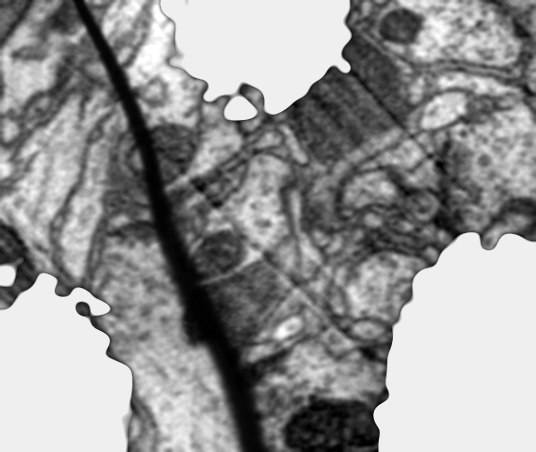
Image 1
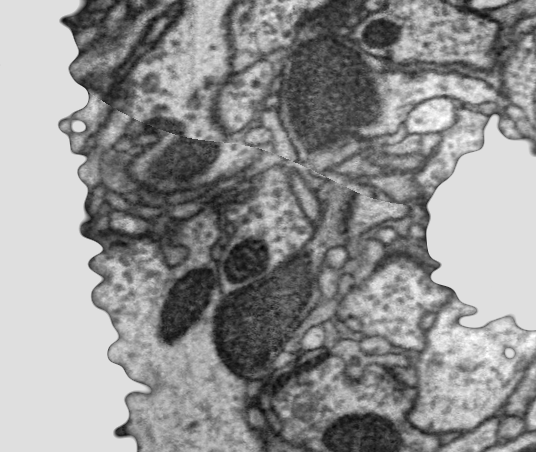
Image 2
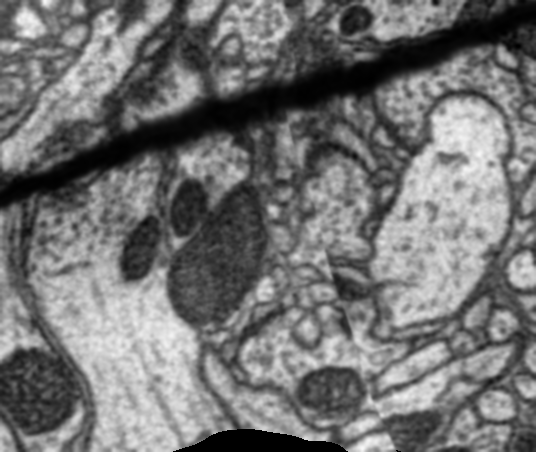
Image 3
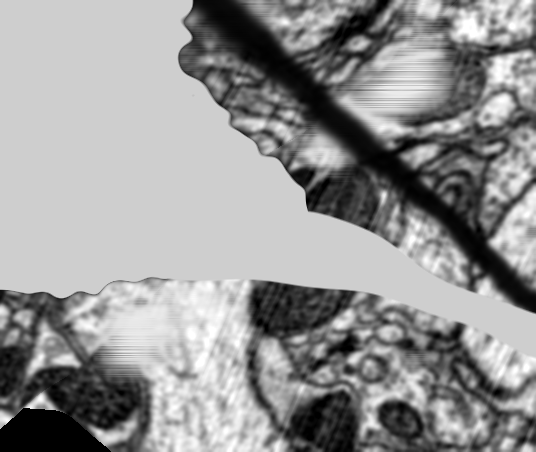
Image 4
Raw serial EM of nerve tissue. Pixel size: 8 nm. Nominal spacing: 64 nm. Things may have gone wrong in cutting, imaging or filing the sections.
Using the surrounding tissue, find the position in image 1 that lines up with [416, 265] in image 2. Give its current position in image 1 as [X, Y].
[401, 247]

